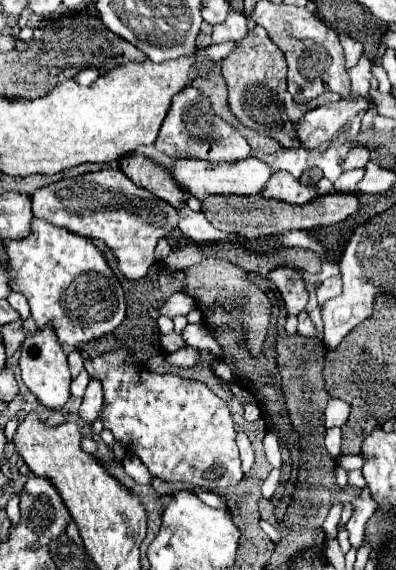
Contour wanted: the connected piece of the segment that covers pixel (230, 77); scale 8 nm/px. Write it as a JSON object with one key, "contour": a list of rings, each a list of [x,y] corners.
{"contour":[[[259,25],[255,29],[249,29],[245,39],[237,41],[235,51],[229,53],[225,59],[221,59],[221,71],[229,87],[229,107],[235,113],[235,117],[243,125],[279,141],[287,149],[297,145],[293,123],[299,121],[301,115],[305,115],[307,111],[315,109],[317,105],[329,99],[327,95],[321,95],[307,103],[297,103],[291,99],[291,93],[287,91],[287,83],[285,83],[285,75],[287,75],[285,55],[269,39],[267,31]]]}

